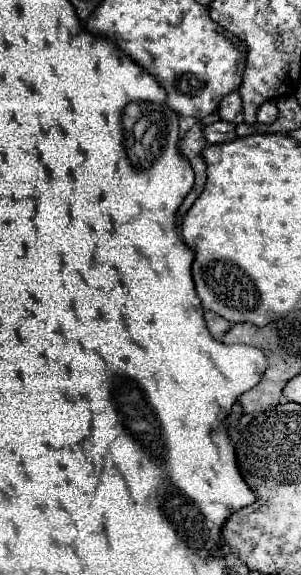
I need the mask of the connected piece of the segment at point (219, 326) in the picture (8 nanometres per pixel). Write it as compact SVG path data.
M206 311L204 313L204 319L206 319L206 325L208 325L208 331L214 339L222 339L224 333L230 329L230 323L226 323L226 319L222 319L220 315L214 315L212 311Z

